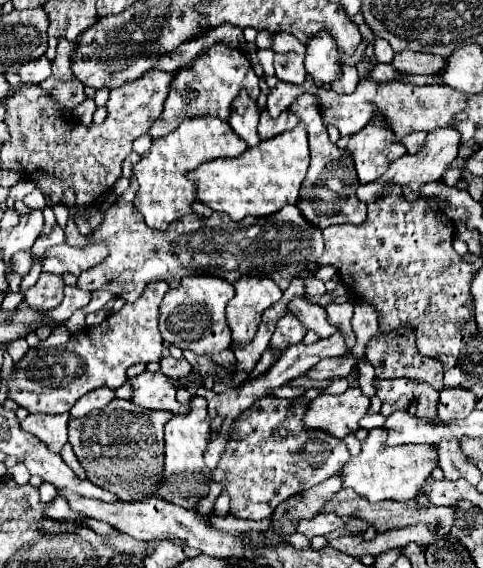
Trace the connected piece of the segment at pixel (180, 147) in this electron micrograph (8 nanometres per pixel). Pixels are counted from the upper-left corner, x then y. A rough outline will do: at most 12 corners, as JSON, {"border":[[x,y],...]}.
{"border":[[187,117],[135,165],[153,229],[191,213],[185,173],[247,143],[217,117]]}

